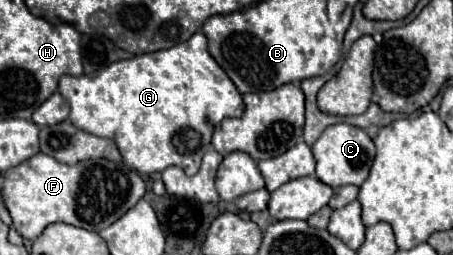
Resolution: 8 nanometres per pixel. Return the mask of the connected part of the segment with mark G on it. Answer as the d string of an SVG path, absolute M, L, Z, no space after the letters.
M195 33L191 39L163 51L137 55L125 61L115 61L97 75L63 75L59 79L59 93L69 101L69 119L75 127L95 133L97 137L113 139L123 163L139 175L151 175L165 167L181 167L187 175L195 175L201 167L203 155L211 149L211 135L217 123L225 117L243 115L243 97L207 51L207 37Z

